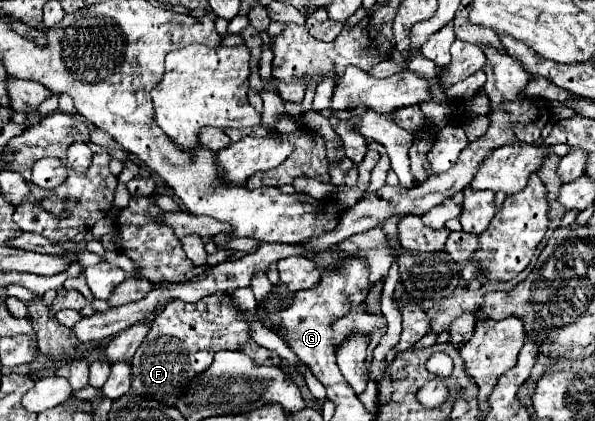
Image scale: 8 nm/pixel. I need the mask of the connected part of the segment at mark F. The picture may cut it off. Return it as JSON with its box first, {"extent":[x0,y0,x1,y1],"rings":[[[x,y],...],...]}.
{"extent":[131,293,281,405],"rings":[[[213,293],[195,303],[171,299],[151,321],[147,337],[131,359],[131,391],[143,395],[145,399],[175,405],[175,401],[181,397],[181,391],[187,389],[191,379],[203,373],[207,365],[211,365],[213,355],[221,349],[245,351],[257,365],[281,365],[281,359],[275,351],[269,351],[251,339],[249,321],[241,317],[243,313],[233,305],[231,295],[227,293]]]}

